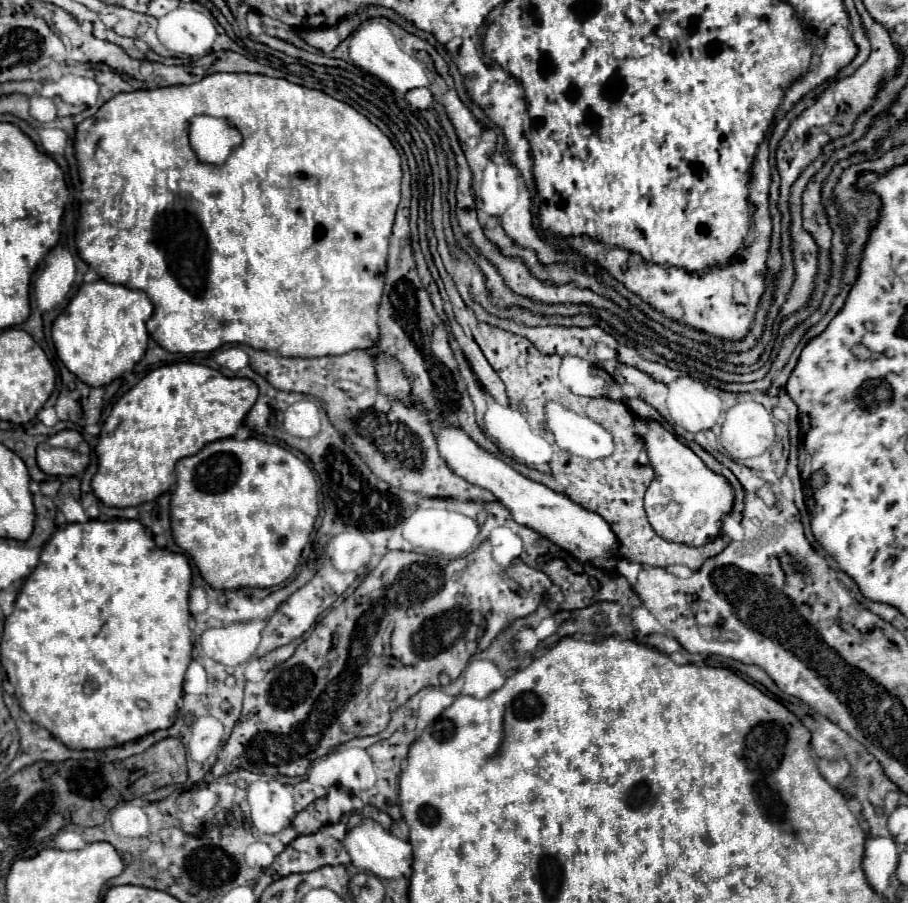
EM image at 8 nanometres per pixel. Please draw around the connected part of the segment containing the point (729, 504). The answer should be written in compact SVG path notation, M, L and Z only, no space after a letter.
M648 421L644 425L646 425L644 441L646 441L650 465L656 471L656 477L650 483L650 487L646 491L646 497L644 497L644 507L646 507L646 515L648 515L648 521L650 521L652 529L666 541L684 543L684 545L692 545L692 547L702 547L702 545L718 539L720 533L722 533L724 517L728 517L734 509L734 489L732 489L732 485L720 473L714 473L712 469L708 469L706 463L690 447L680 443L678 437L674 433L666 431L660 423Z

